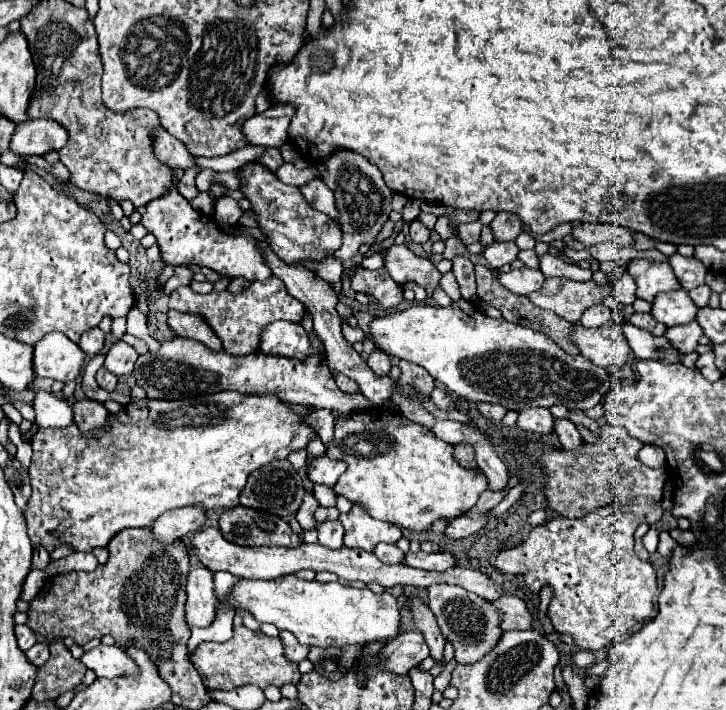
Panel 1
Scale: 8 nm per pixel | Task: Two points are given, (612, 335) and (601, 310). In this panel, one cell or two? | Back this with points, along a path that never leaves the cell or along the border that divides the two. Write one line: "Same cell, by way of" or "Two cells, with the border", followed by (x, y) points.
Two cells, with the border (579, 324), (582, 324), (584, 327), (587, 327), (588, 329), (597, 329), (598, 327), (604, 326)

